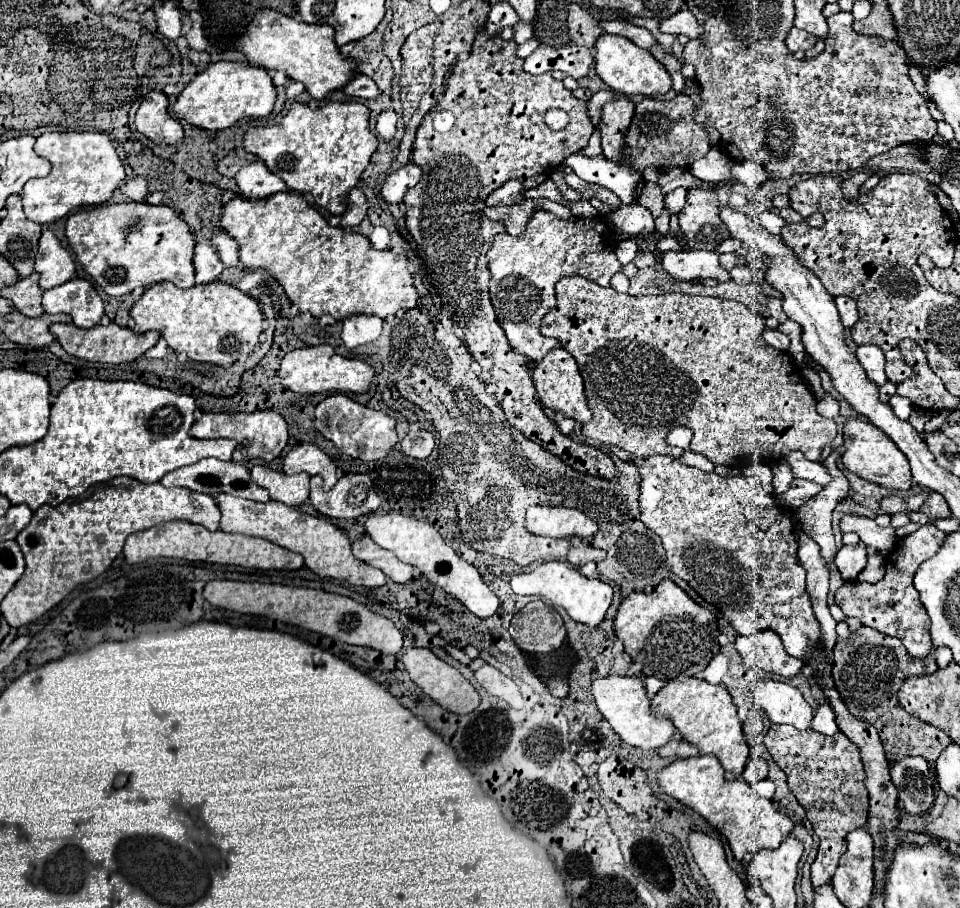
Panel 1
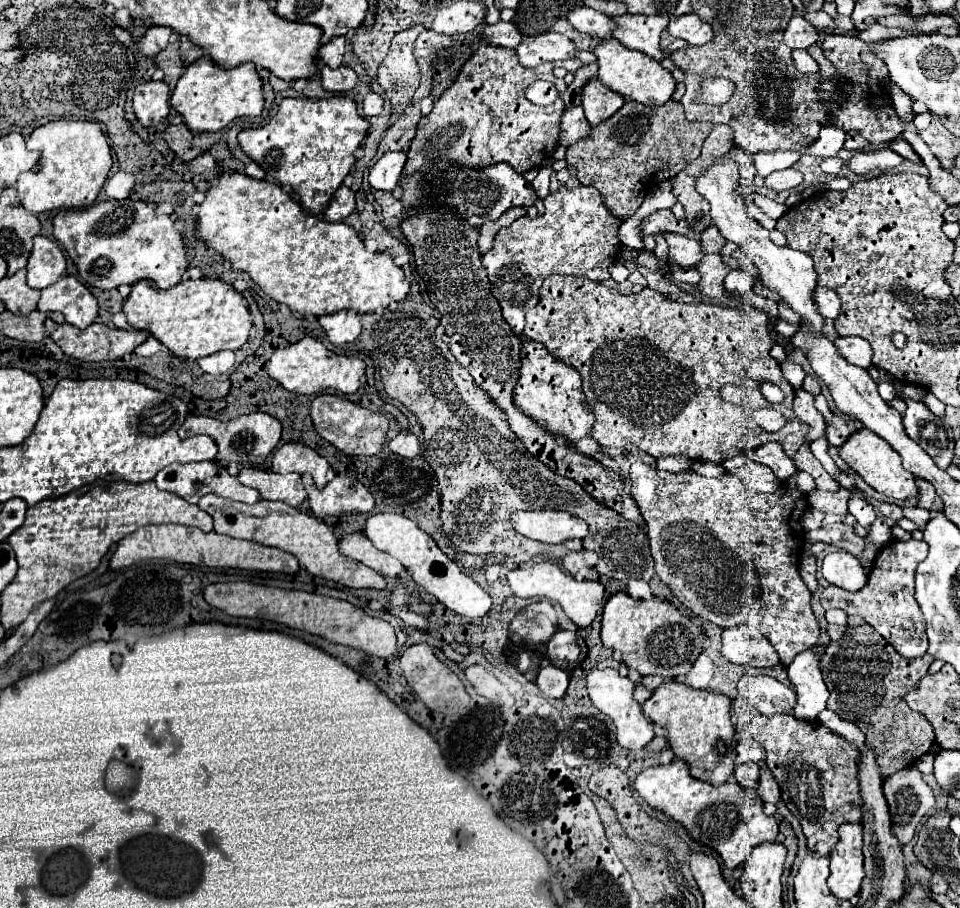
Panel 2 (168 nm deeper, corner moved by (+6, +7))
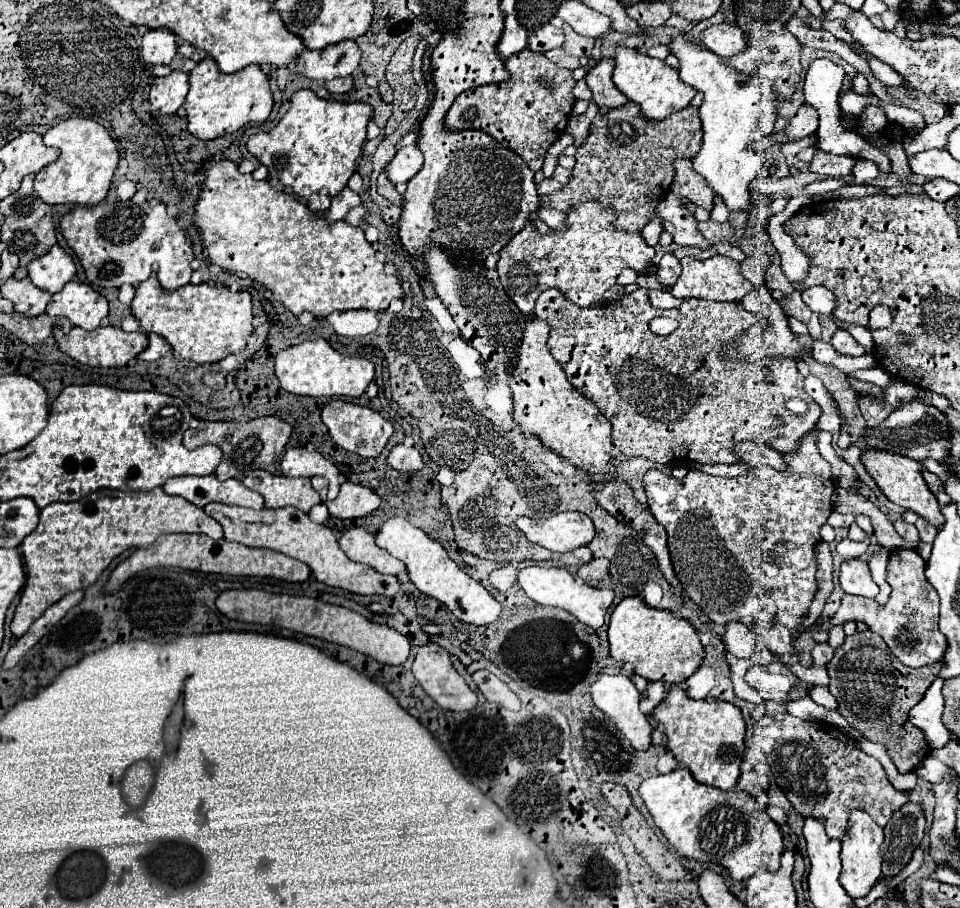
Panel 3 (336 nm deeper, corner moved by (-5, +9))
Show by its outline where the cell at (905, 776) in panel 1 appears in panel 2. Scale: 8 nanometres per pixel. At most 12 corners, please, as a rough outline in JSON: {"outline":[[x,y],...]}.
{"outline":[[910,765],[884,779],[892,833],[906,845],[934,807]]}

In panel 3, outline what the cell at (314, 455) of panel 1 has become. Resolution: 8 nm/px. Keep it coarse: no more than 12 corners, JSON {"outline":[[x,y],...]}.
{"outline":[[291,447],[281,459],[287,477],[329,481],[339,493],[339,469],[317,451]]}

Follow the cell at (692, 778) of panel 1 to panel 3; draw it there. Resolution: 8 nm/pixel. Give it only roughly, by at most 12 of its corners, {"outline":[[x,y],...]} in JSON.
{"outline":[[687,767],[639,795],[677,853],[733,881],[779,869],[781,829],[751,793]]}

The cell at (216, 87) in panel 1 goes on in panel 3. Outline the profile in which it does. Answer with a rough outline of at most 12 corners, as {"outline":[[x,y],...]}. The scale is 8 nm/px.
{"outline":[[259,65],[189,73],[189,133],[215,139],[273,109]]}

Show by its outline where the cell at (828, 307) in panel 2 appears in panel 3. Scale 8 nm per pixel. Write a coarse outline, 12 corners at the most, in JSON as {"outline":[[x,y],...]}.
{"outline":[[807,287],[803,301],[811,311],[833,315],[835,295],[827,287]]}

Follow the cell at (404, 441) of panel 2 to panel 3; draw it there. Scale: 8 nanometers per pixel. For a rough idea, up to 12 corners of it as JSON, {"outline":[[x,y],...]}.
{"outline":[[395,445],[387,461],[399,471],[419,471],[421,453],[415,445]]}

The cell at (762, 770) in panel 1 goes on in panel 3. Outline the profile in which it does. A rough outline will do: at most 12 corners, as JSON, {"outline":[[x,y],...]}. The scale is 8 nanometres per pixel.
{"outline":[[741,773],[737,787],[767,805],[767,775]]}

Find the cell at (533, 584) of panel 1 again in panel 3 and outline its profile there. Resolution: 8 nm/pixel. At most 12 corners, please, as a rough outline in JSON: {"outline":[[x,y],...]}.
{"outline":[[525,567],[519,585],[539,605],[561,607],[593,629],[613,603],[559,567]]}

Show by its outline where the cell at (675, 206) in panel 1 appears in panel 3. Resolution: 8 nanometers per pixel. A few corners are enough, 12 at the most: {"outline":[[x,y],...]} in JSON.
{"outline":[[655,213],[653,219],[643,227],[645,243],[655,247],[659,243],[661,217]]}

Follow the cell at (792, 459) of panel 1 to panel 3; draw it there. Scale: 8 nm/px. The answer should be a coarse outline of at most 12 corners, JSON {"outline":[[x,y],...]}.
{"outline":[[739,445],[741,463],[751,467],[769,465],[785,471],[781,451],[769,445]]}

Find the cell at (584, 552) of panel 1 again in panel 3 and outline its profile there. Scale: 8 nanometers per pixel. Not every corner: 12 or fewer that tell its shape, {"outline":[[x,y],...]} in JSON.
{"outline":[[591,559],[577,575],[585,583],[607,575],[609,559]]}

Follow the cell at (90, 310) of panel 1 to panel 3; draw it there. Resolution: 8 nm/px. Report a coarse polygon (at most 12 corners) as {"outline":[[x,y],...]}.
{"outline":[[69,281],[47,313],[91,331],[107,315],[107,299]]}

